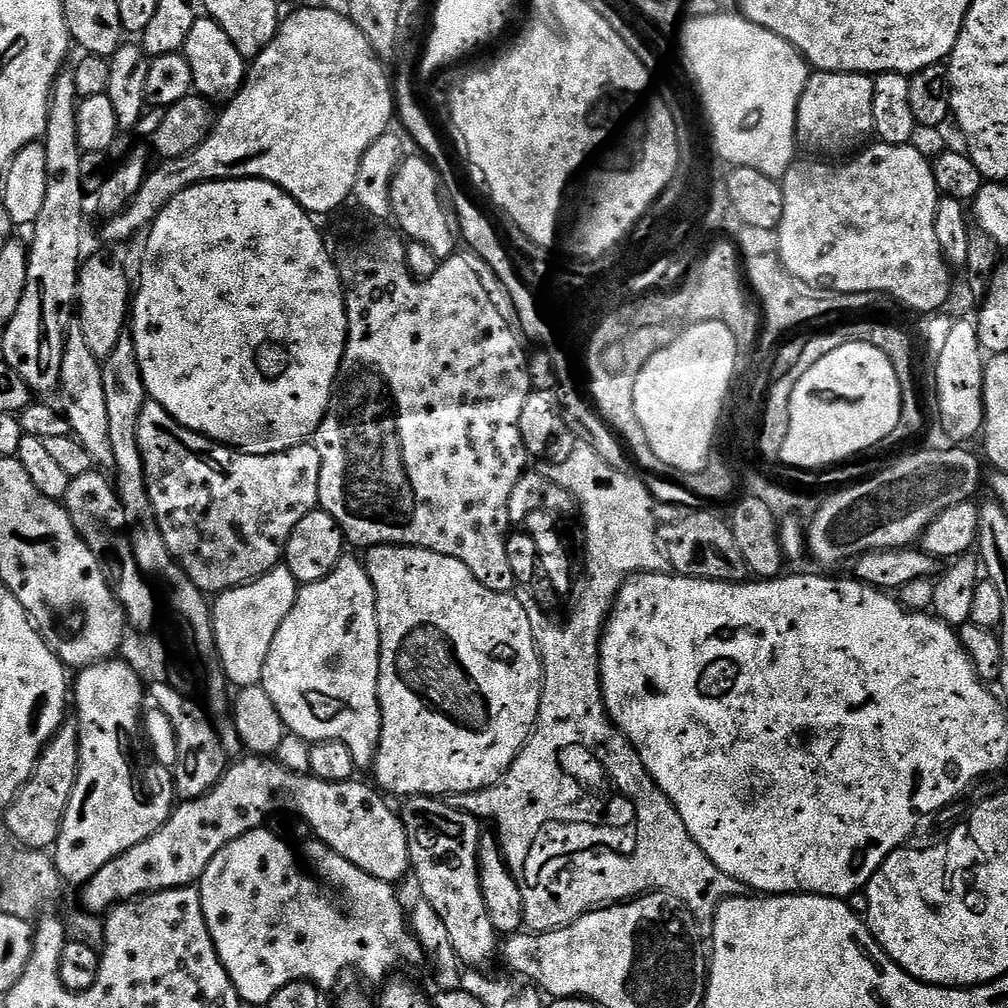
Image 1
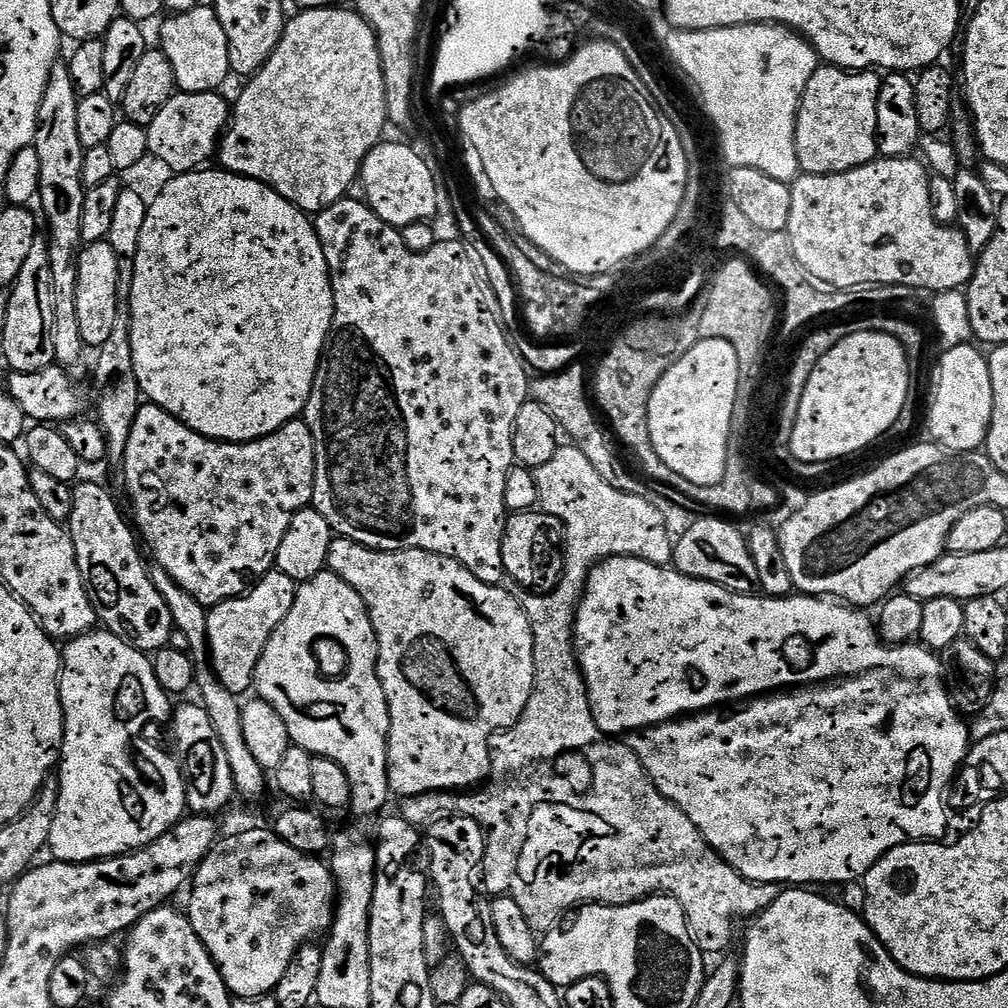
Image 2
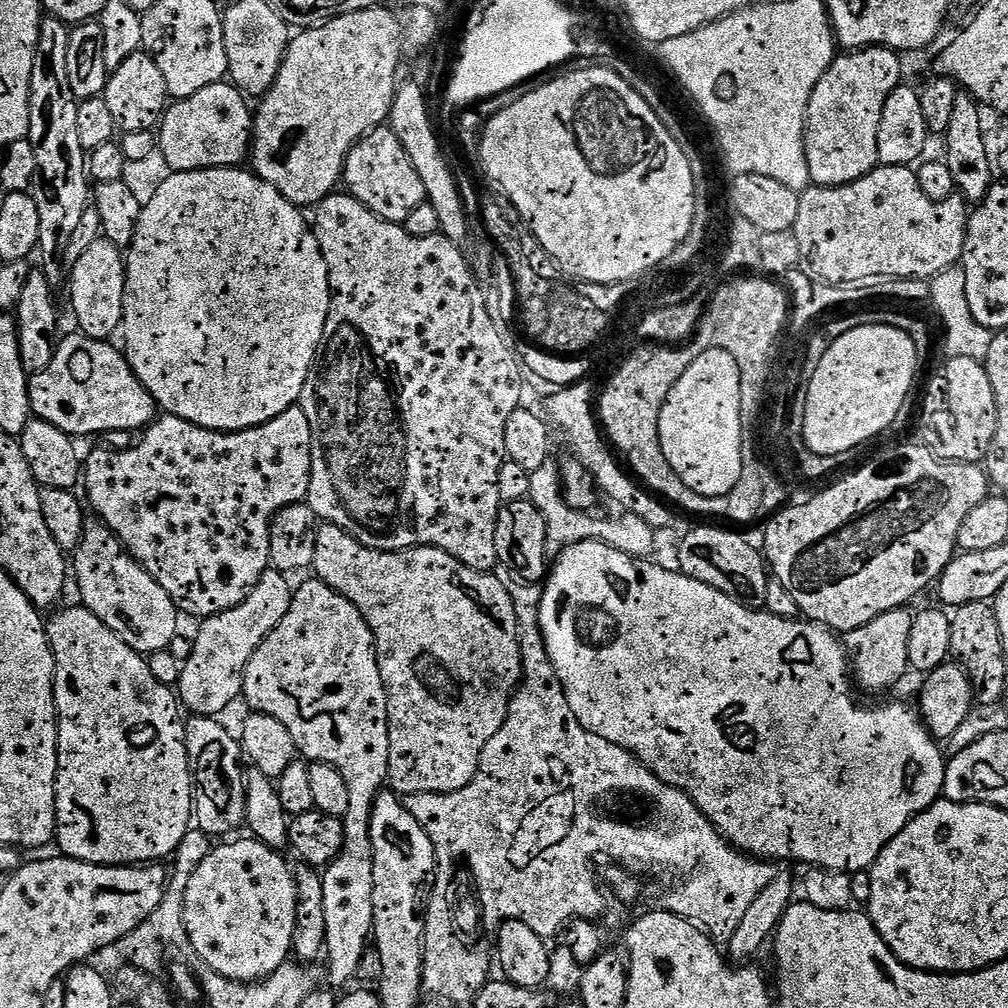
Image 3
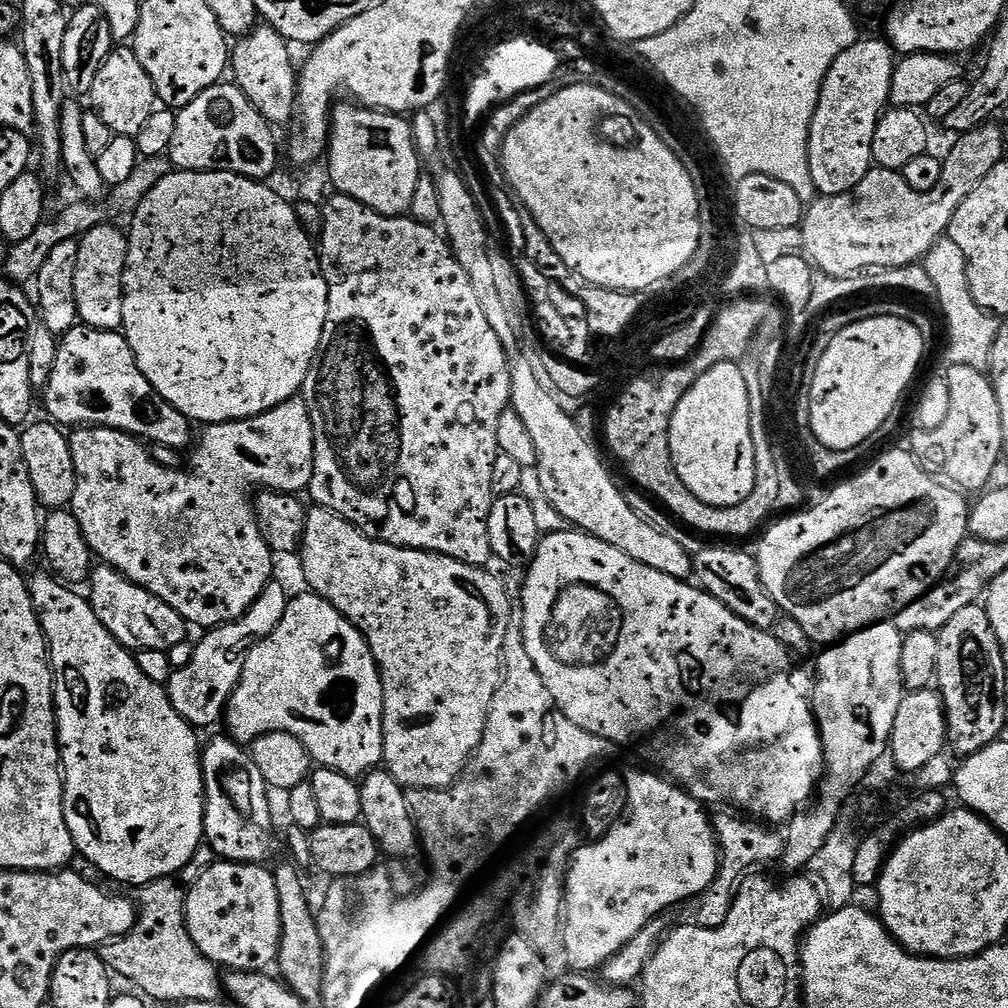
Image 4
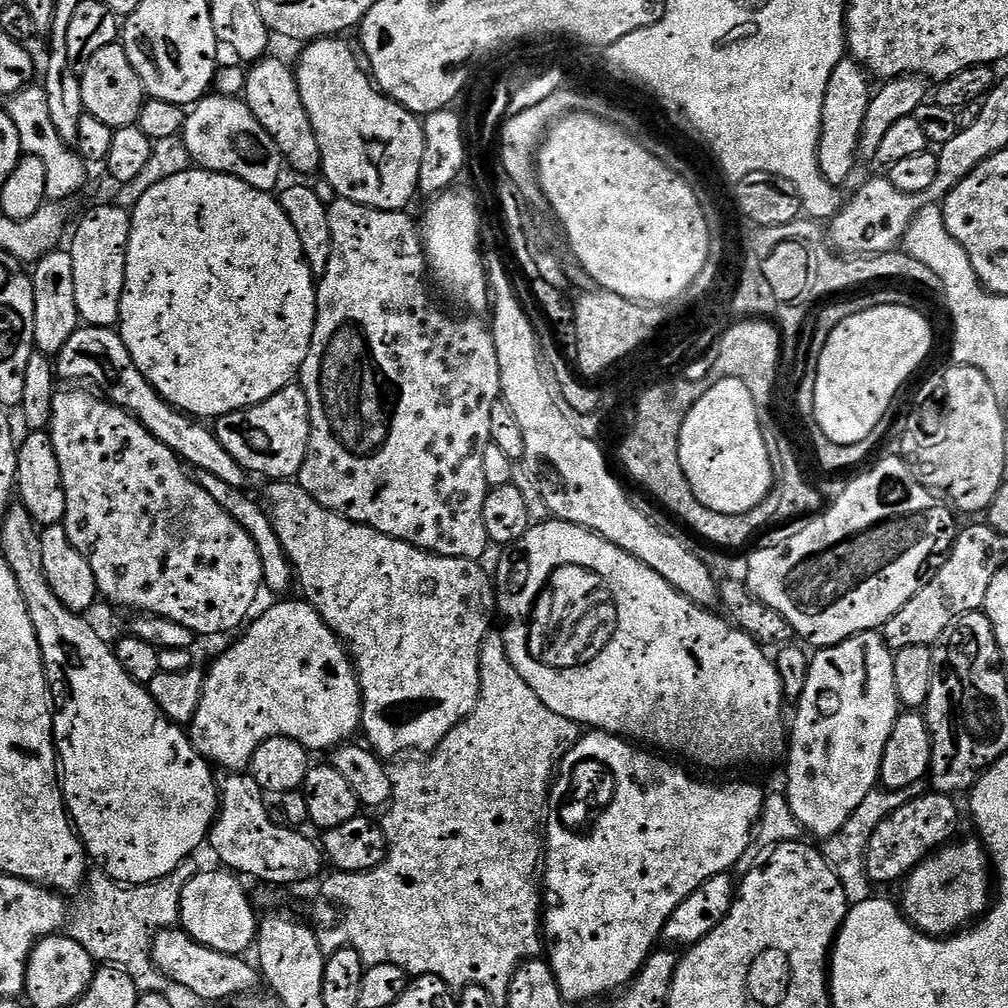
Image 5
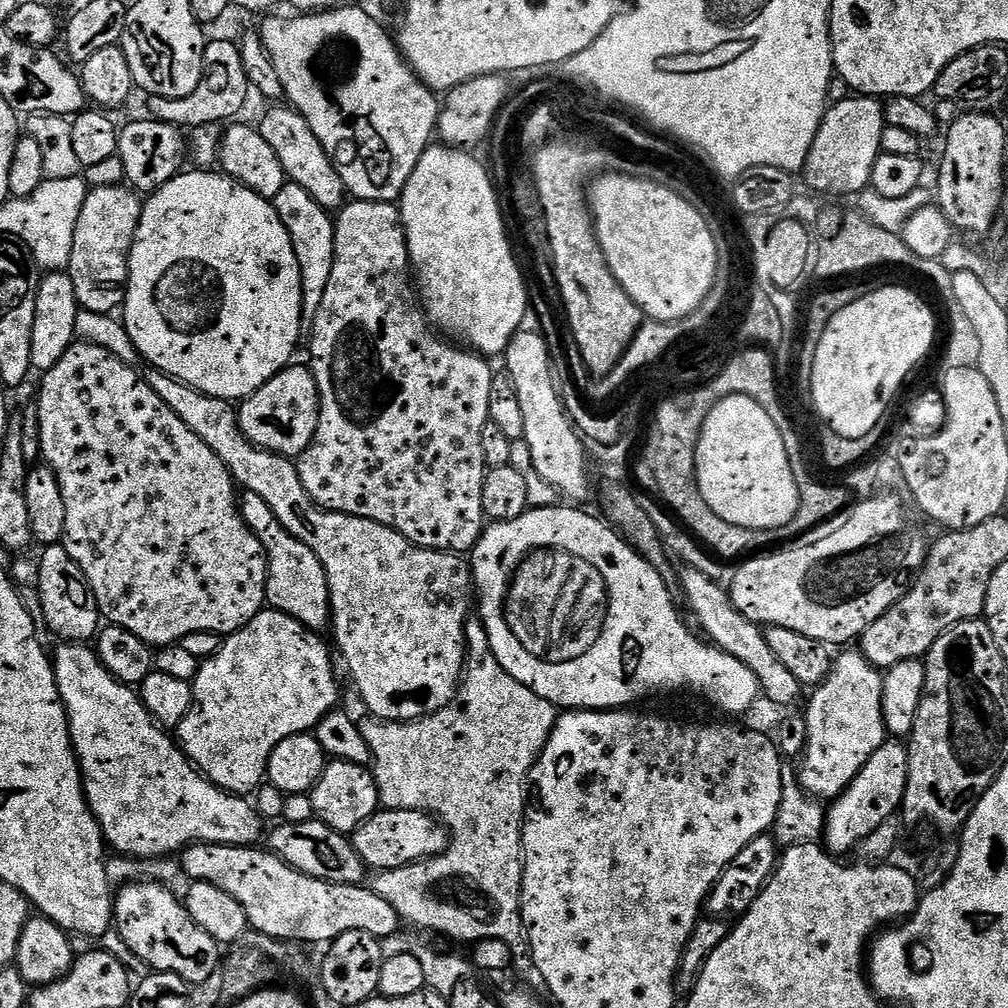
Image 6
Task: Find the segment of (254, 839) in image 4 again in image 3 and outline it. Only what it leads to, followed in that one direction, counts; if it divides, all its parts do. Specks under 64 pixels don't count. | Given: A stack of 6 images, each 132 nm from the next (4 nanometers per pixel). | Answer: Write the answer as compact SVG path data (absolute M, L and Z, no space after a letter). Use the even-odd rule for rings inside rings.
M192 716L184 726L188 758L194 762L194 820L209 838L231 837L236 834L231 832L243 829L247 821L246 768L242 763L242 744L220 722L210 716Z

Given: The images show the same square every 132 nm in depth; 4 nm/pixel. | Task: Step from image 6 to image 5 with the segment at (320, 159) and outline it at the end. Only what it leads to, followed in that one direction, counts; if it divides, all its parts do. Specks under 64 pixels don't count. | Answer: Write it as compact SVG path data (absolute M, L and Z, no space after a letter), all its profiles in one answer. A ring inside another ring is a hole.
M265 58L247 69L242 99L254 118L262 122L262 130L274 138L284 156L285 165L304 176L312 176L315 172L317 175L321 171L320 147L310 114L306 114L306 106L302 106L302 94L298 90L295 71L291 67L287 68L282 61L272 59Z

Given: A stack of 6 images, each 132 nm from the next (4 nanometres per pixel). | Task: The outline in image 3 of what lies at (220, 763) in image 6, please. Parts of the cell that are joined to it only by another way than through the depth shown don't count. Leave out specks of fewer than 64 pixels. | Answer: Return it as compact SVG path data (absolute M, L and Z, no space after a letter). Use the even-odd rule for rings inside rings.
M311 578L305 582L301 588L297 587L292 594L290 610L282 622L278 622L276 629L267 636L258 646L258 650L250 658L248 669L244 672L244 690L242 693L243 703L249 704L249 709L257 712L265 712L268 716L278 718L296 743L297 753L305 761L317 764L329 764L334 766L346 778L346 786L350 790L350 807L346 809L346 814L342 817L344 821L344 845L338 854L338 858L333 864L329 864L323 869L324 878L324 905L326 906L326 960L328 956L328 966L326 965L326 980L329 985L336 984L351 985L352 979L356 976L356 971L360 968L360 963L364 960L364 951L369 951L372 935L372 919L374 918L374 906L372 905L372 895L376 887L374 886L374 850L370 842L370 818L372 817L372 807L376 801L377 794L385 787L388 778L388 759L390 758L390 738L388 737L388 695L384 689L384 683L380 677L380 664L376 660L376 646L372 639L372 631L368 629L368 624L362 618L362 614L349 600L342 598L330 586L326 586L318 578Z

